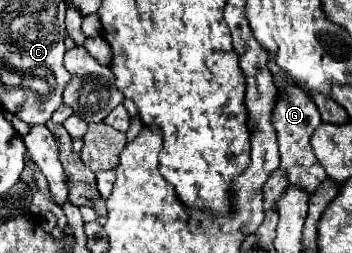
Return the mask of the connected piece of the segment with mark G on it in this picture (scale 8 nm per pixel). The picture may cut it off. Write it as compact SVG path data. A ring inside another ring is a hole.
M288 85L282 91L278 91L278 97L276 97L276 103L272 109L272 125L274 125L276 135L278 135L280 169L286 173L288 185L300 187L302 191L308 193L308 197L312 197L316 193L316 189L328 177L324 173L324 167L316 161L312 147L310 147L310 137L320 127L320 123L322 123L322 119L320 119L320 113L316 109L316 103L298 85Z

